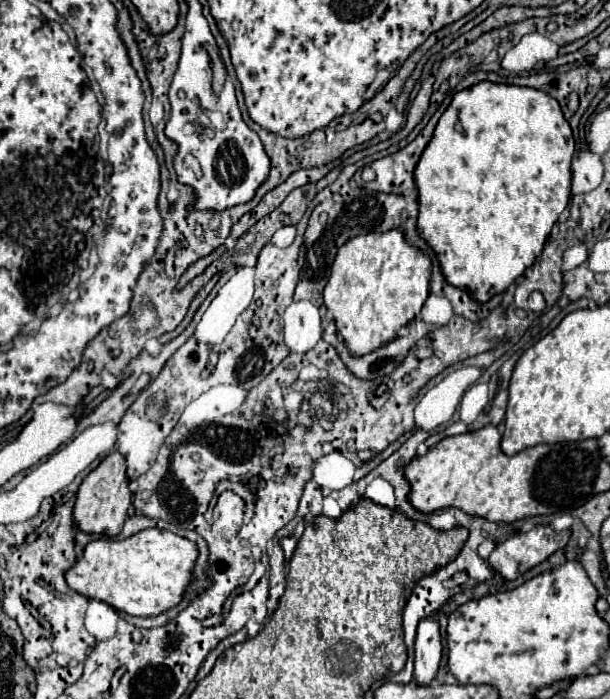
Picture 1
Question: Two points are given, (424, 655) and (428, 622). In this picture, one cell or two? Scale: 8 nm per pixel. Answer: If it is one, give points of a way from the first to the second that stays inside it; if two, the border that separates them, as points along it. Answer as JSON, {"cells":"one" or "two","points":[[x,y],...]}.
{"cells":"one","points":[[426,654],[423,646]]}

